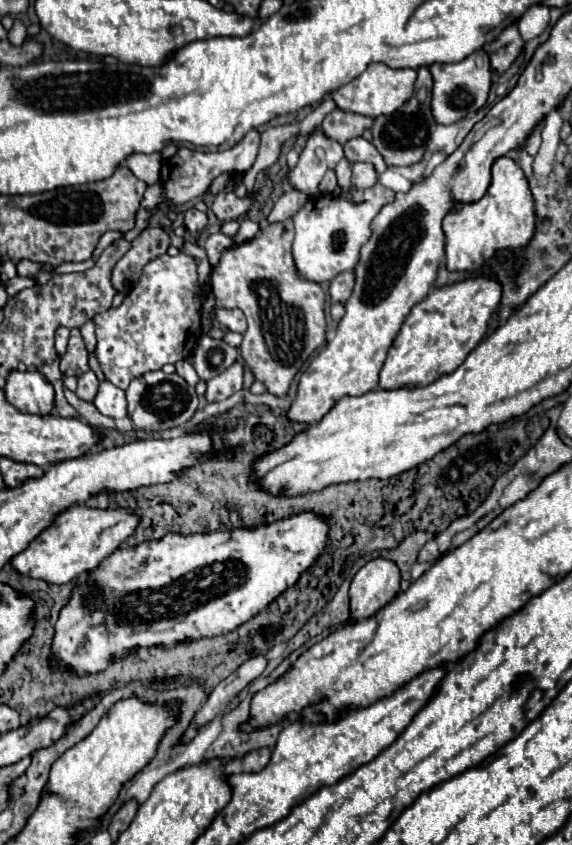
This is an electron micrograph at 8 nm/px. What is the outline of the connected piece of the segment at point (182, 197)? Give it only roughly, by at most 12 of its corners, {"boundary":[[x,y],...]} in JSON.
{"boundary":[[261,134],[225,152],[179,152],[163,162],[165,204],[203,196],[221,174],[247,172]]}

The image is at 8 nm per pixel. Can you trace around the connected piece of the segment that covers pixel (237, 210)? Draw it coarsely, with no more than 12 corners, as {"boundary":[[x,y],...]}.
{"boundary":[[219,192],[213,212],[221,222],[237,220],[253,198],[237,198],[235,192]]}

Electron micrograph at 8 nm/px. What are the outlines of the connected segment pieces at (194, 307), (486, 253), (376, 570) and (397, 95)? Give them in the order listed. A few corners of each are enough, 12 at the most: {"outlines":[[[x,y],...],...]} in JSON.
{"outlines":[[[157,256],[125,302],[93,316],[121,390],[191,354],[201,286],[191,256]],[[499,156],[477,202],[443,220],[449,270],[523,250],[535,202],[521,166]],[[393,560],[367,562],[351,582],[351,618],[365,620],[399,594]],[[371,64],[331,98],[377,118],[413,94],[417,72]]]}

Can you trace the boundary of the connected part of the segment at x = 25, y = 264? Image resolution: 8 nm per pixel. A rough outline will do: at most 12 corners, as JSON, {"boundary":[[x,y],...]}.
{"boundary":[[31,260],[17,264],[17,274],[23,278],[37,276],[41,266]]}

